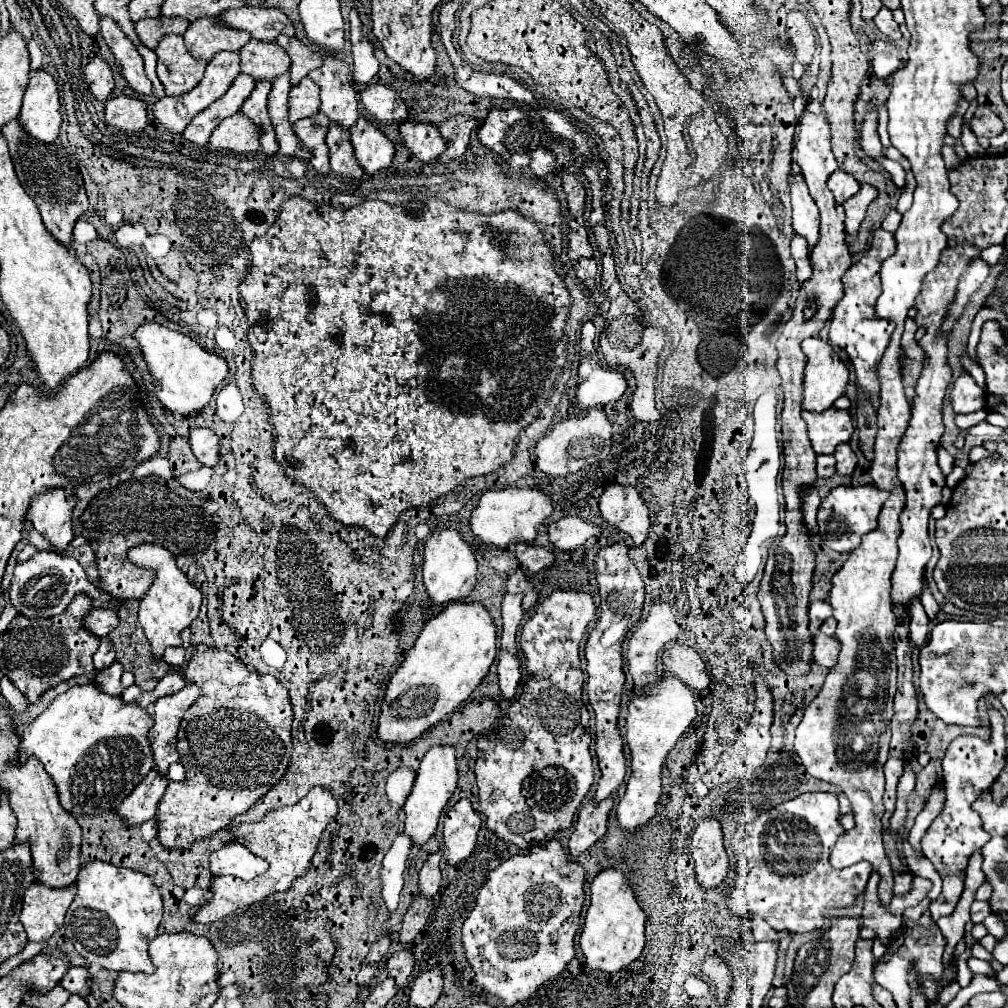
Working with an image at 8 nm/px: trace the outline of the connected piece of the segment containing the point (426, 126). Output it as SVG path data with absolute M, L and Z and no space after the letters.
M406 120L400 124L400 134L402 144L422 162L434 162L446 150L446 140L432 122Z

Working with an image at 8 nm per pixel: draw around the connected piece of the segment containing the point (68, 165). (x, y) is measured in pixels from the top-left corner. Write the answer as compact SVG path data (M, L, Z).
M18 118L2 126L2 134L8 140L8 148L10 148L10 156L12 156L18 180L22 182L22 186L26 186L26 192L38 204L44 226L58 242L62 242L64 246L70 246L74 222L88 208L88 198L86 198L86 190L84 190L84 182L78 170L78 164L62 148L30 138L30 134L22 130L22 124L18 122Z

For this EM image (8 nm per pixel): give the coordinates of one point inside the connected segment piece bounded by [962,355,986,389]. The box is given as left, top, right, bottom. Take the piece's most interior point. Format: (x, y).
(972, 367)

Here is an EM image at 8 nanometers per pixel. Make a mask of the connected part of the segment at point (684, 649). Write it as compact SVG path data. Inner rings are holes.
M672 646L664 650L662 662L666 670L670 670L676 678L680 678L690 690L704 690L710 684L710 676L706 682L706 666L702 658L690 646Z

